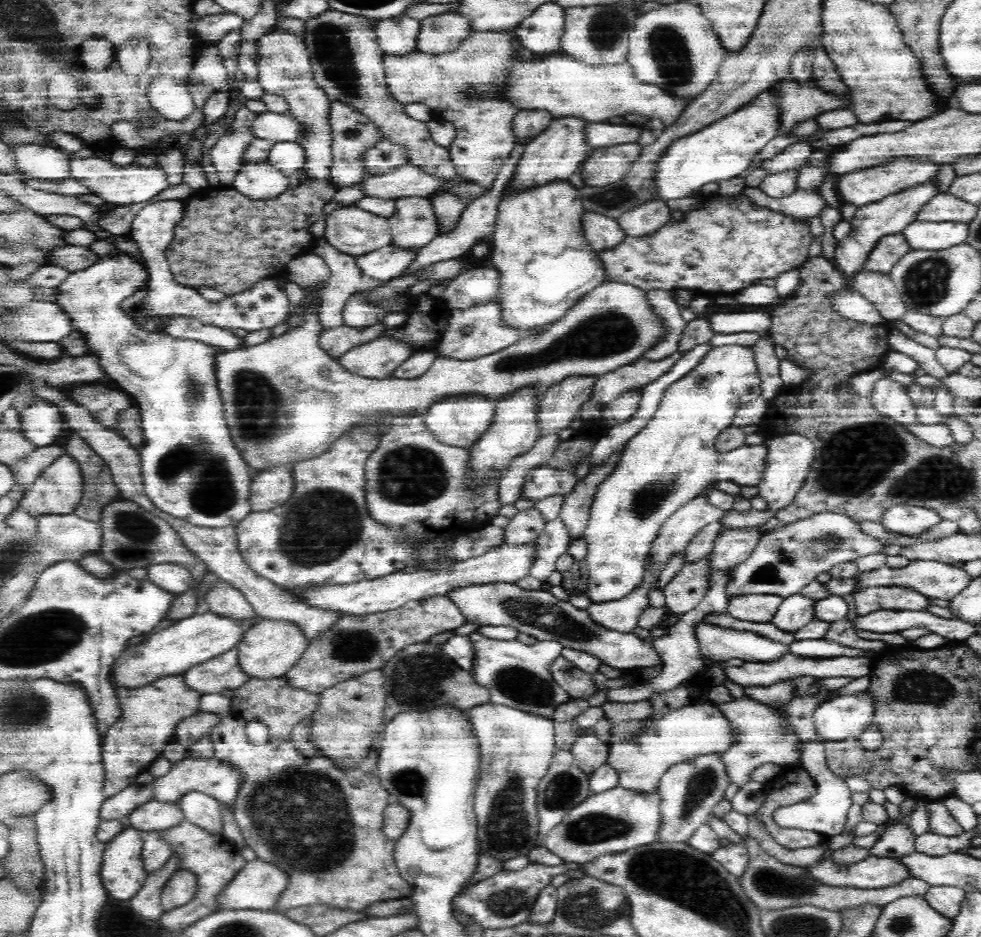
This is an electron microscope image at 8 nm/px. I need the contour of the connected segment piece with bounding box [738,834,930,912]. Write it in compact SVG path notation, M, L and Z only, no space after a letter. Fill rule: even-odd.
M749 834L742 836L744 847L748 853L748 868L744 874L738 877L744 892L748 898L761 910L784 910L794 908L794 906L817 906L824 910L841 912L846 908L856 908L862 904L875 904L876 906L886 906L894 902L900 896L910 896L912 894L924 895L930 888L923 879L912 876L903 880L901 883L887 886L880 889L863 889L850 886L830 886L808 876L804 867L792 866L780 862L777 858L770 856Z

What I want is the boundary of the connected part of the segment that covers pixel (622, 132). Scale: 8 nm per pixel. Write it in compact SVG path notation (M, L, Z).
M587 121L584 133L586 133L586 139L588 139L588 147L592 150L593 148L602 148L615 144L637 142L641 133L641 126L617 125L605 121Z

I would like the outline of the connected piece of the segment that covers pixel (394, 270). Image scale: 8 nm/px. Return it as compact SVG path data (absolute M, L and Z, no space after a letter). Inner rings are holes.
M386 245L373 252L354 257L362 273L376 279L384 280L398 277L419 257L422 247L405 247Z

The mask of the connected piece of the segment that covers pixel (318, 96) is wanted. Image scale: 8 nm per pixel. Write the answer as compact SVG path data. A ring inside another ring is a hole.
M273 28L262 38L256 39L256 65L260 69L257 80L265 92L284 97L289 104L288 113L295 118L296 122L303 123L303 126L307 127L307 133L298 140L305 152L305 163L302 169L306 176L310 179L328 179L334 160L329 125L331 101L315 82L304 37Z

